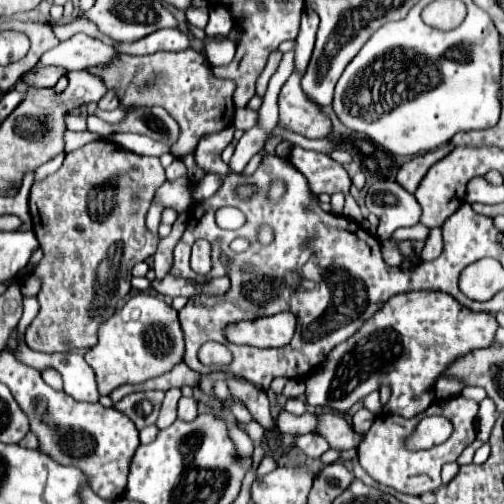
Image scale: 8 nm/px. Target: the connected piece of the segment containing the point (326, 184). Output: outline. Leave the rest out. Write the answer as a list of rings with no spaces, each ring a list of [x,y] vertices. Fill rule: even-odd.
[[[294,145],[290,149],[288,159],[308,179],[308,185],[314,195],[320,195],[320,193],[332,195],[338,191],[342,193],[350,191],[352,181],[346,169],[340,163],[336,163],[332,157]]]

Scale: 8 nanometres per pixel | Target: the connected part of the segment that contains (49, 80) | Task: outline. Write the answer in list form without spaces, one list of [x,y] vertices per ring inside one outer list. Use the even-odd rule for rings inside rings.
[[[44,67],[34,75],[30,75],[30,73],[22,75],[22,79],[32,87],[54,87],[58,83],[58,79],[64,77],[66,73],[68,73],[68,69],[64,69],[64,67]]]

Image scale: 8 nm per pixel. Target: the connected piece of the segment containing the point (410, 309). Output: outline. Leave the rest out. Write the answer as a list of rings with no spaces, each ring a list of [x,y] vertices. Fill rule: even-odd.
[[[412,291],[412,293],[400,293],[394,295],[380,313],[376,313],[352,339],[346,339],[344,343],[336,345],[326,363],[306,379],[306,403],[312,407],[330,407],[340,413],[346,413],[354,403],[364,399],[368,393],[378,391],[380,387],[390,387],[390,401],[386,411],[400,417],[414,417],[424,413],[432,401],[436,401],[434,383],[438,377],[460,357],[468,355],[474,349],[488,347],[494,339],[494,333],[498,329],[496,317],[486,313],[472,313],[466,307],[462,307],[456,299],[452,299],[448,293],[440,291]]]

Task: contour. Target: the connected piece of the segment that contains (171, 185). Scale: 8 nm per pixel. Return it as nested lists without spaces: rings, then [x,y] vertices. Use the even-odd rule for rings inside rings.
[[[180,177],[176,181],[166,181],[162,187],[158,187],[154,201],[160,201],[164,207],[174,207],[178,213],[186,211],[190,205],[190,183],[186,177]]]

